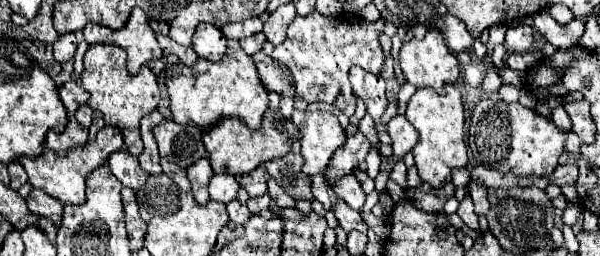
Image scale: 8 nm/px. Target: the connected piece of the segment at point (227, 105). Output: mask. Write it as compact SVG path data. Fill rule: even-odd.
M227 49L219 63L199 59L193 67L185 67L185 65L167 67L165 85L169 91L171 115L175 123L181 125L195 125L201 129L209 129L221 119L237 117L249 129L259 129L261 117L269 107L267 91L263 89L257 77L255 63L243 49L239 51Z

